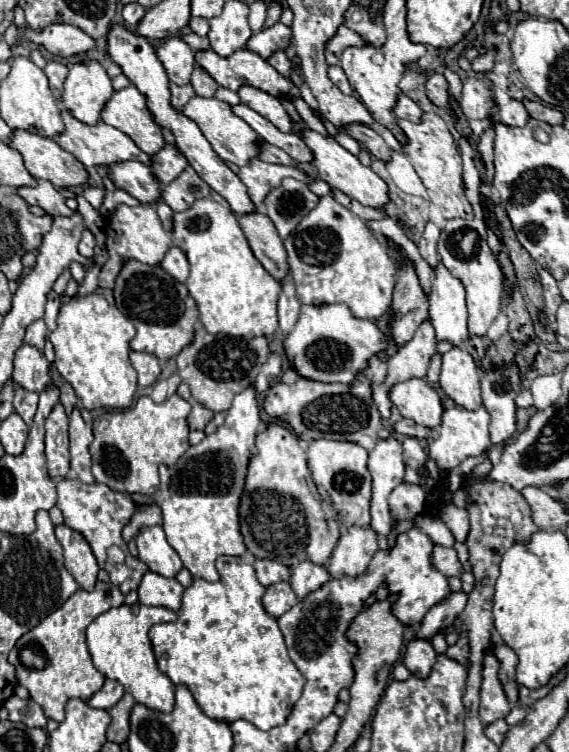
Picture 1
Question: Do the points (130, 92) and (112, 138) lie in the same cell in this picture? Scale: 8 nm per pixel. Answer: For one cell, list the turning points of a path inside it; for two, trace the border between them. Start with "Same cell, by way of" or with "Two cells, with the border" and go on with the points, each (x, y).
Two cells, with the border (100, 119), (105, 124), (110, 124), (123, 132), (123, 134), (129, 136), (139, 150), (152, 157)

